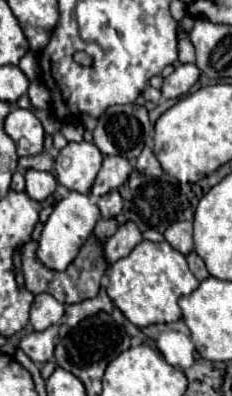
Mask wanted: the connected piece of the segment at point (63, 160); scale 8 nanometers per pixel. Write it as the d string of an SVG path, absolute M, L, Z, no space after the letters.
M69 142L55 158L57 180L67 190L89 194L101 162L103 156L93 142Z

